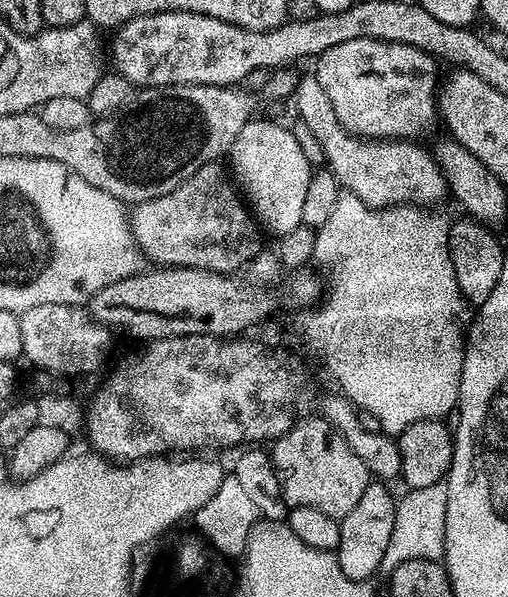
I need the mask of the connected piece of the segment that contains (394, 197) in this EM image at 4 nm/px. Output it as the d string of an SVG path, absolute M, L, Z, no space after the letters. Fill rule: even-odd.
M302 73L297 80L297 90L291 99L292 105L297 105L297 114L300 125L308 128L315 136L319 148L323 148L325 166L333 173L335 180L341 185L342 191L347 194L359 196L363 204L367 204L376 210L385 210L389 206L420 206L433 208L447 198L445 177L439 168L436 158L428 149L417 146L413 140L378 140L375 138L359 138L357 135L347 132L343 124L339 124L339 116L335 116L335 108L331 105L331 99L327 92L323 92L323 84L319 84L316 73Z

